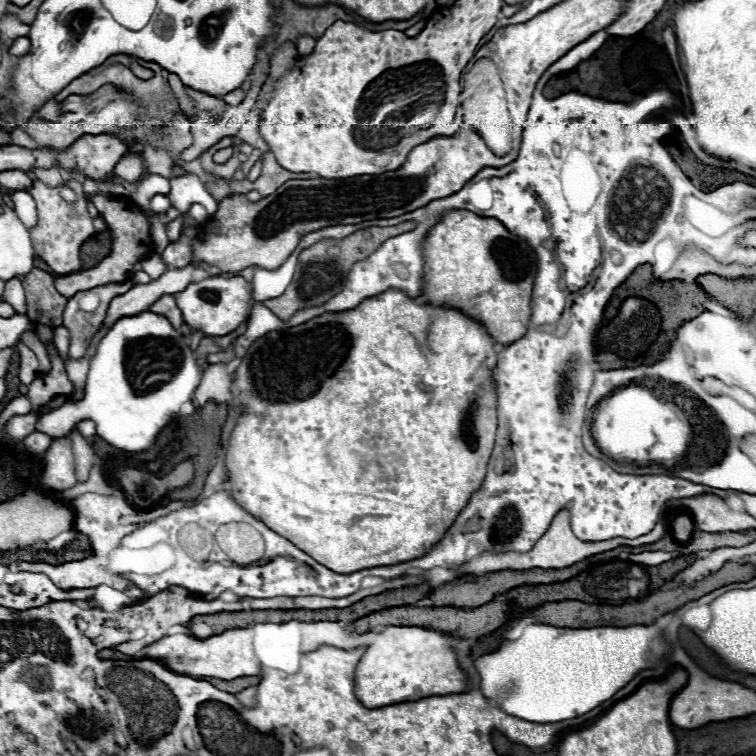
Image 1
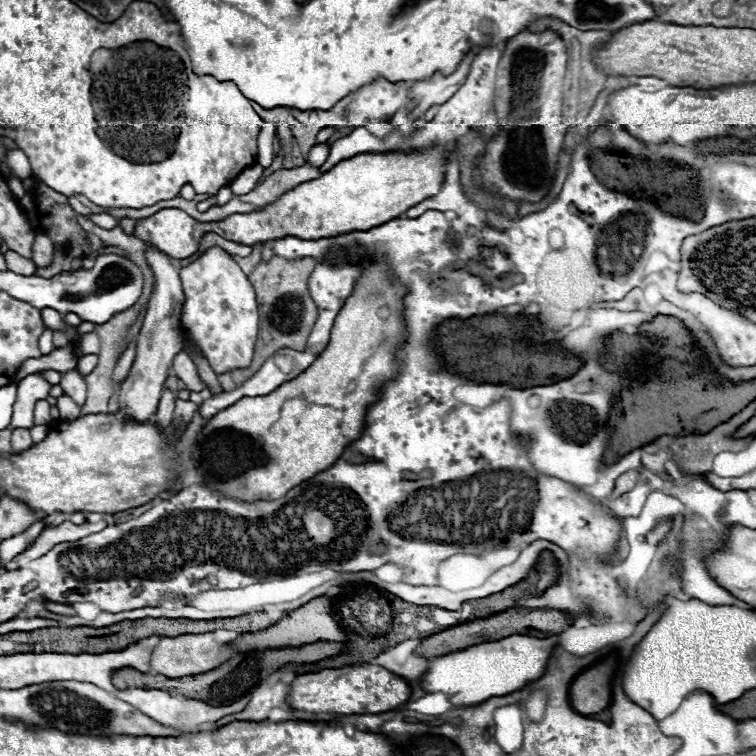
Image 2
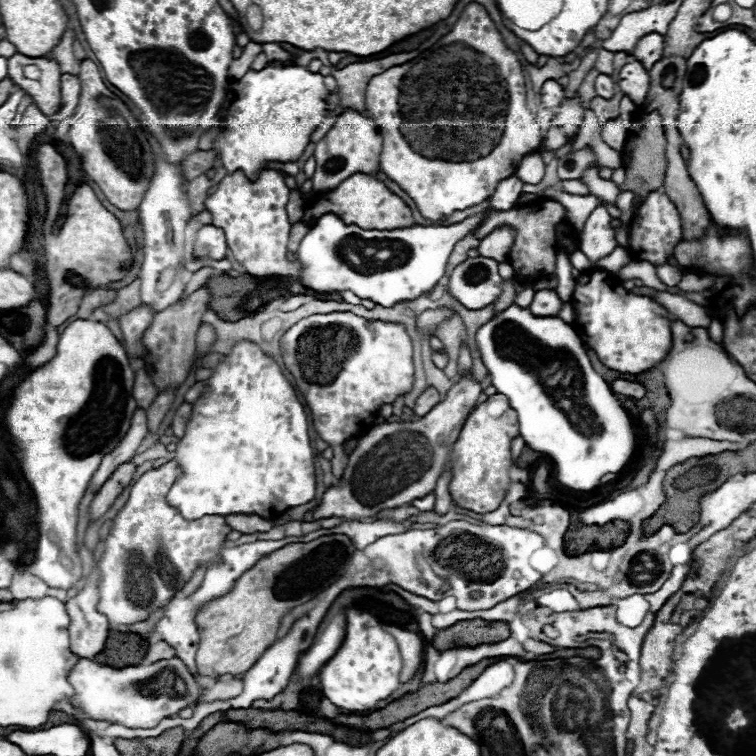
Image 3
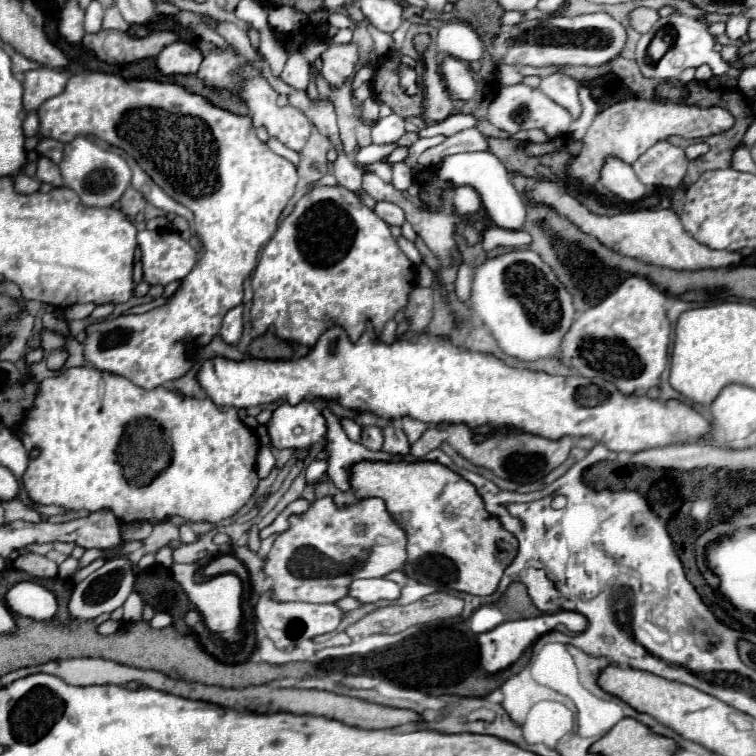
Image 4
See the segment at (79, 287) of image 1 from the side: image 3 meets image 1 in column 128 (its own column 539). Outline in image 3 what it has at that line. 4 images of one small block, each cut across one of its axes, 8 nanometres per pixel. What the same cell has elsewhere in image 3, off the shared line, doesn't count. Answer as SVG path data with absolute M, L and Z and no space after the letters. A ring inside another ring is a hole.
M536 200L528 206L522 208L512 208L512 210L492 210L484 216L482 224L472 232L478 240L488 236L494 228L498 226L512 226L516 230L516 238L508 256L508 262L512 268L522 274L524 278L542 278L546 274L552 274L556 268L556 224L564 218L564 206L552 200Z

